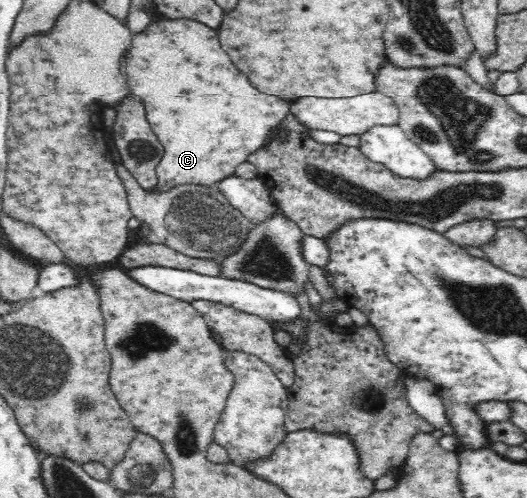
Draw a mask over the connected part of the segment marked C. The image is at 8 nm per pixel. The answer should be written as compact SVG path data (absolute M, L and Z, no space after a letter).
M163 17L150 23L145 31L134 32L123 71L127 86L132 94L140 97L146 119L163 147L156 171L158 183L153 188L156 192L176 186L215 186L231 177L238 165L248 161L248 155L270 141L272 131L289 114L291 101L257 91L222 49L218 31L193 19Z

